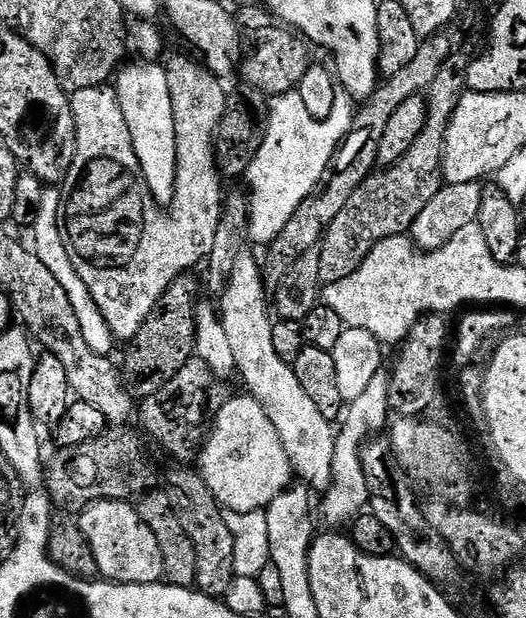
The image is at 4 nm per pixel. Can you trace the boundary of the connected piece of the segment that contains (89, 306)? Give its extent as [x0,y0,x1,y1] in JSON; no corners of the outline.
[31,195,115,357]

